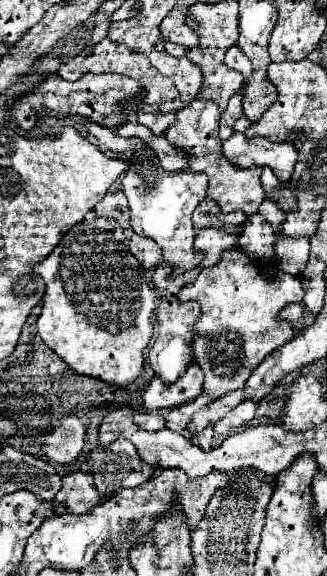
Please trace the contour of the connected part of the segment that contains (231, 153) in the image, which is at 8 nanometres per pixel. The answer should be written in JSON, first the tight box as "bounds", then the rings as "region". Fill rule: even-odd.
{"bounds":[222,132,298,182],"region":[[[234,132],[228,140],[222,142],[222,152],[234,166],[254,168],[268,166],[280,182],[288,182],[294,170],[298,150],[292,144],[272,144],[266,138],[256,138],[252,142],[246,140],[244,134]]]}

